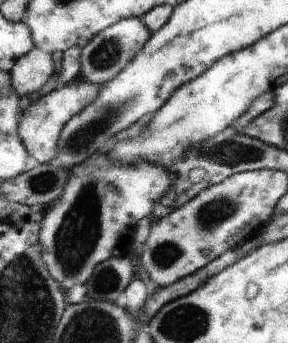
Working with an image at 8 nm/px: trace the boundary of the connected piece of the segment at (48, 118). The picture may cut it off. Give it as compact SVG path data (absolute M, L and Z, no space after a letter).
M78 77L70 83L52 90L48 95L35 101L21 114L18 135L30 155L31 163L47 164L55 157L61 129L78 112L81 112L94 99L97 99L101 86Z

